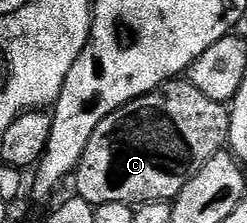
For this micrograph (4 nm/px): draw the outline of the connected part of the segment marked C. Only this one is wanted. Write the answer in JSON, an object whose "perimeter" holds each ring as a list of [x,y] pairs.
{"perimeter":[[[187,78],[169,79],[97,125],[74,172],[75,194],[93,207],[110,201],[133,205],[171,201],[206,161],[227,148],[229,129],[225,104],[206,97]]]}

